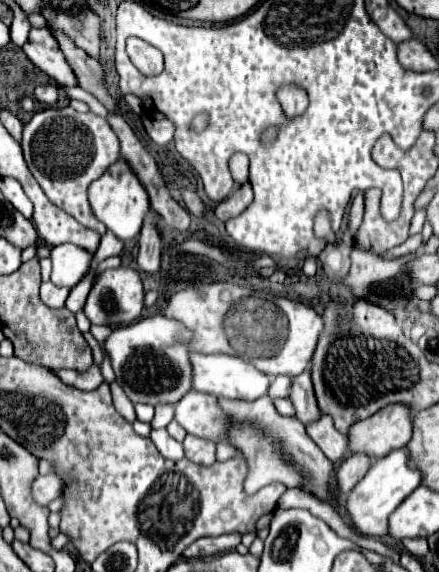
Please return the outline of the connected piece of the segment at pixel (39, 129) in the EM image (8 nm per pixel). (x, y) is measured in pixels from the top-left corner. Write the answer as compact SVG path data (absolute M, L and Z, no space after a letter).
M71 107L45 109L35 113L33 119L25 125L21 147L25 163L45 191L47 199L67 215L75 217L83 227L105 235L105 225L91 215L87 187L119 159L119 139L109 123L91 111L77 113Z

